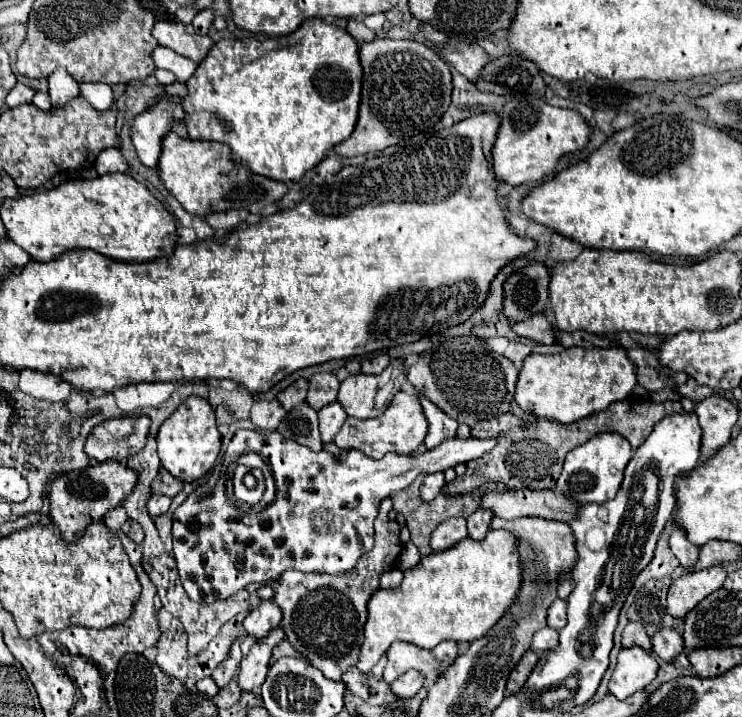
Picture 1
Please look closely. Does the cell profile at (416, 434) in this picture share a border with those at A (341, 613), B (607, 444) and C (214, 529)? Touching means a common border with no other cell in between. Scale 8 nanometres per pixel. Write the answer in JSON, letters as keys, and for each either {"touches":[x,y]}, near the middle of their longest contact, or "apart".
{"A":"apart","B":"apart","C":{"touches":[382,456]}}

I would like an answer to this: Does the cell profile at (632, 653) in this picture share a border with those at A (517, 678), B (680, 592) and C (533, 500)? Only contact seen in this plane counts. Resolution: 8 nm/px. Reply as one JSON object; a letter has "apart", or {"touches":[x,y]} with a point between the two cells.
{"A":"apart","B":"apart","C":"apart"}

